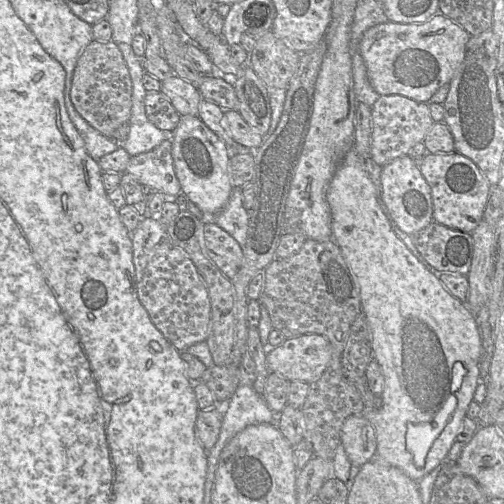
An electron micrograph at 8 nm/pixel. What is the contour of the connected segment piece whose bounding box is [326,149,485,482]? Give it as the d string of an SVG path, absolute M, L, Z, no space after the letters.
M351 149L346 153L337 167L329 183L326 197L331 212L332 239L339 246L345 262L357 279L360 288L361 311L366 315L371 331L373 359L379 363L384 376L382 408L380 410L365 410L363 413L364 417L372 423L375 429L377 441L376 458L388 465L400 469L409 478L419 482L435 468L440 467L446 462L448 453L453 443L456 441L456 436L458 435L463 419L466 416L467 408L473 400L476 387L479 382L485 382L481 379L479 371L482 342L480 331L475 320L475 314L469 309L467 304L464 304L451 295L440 282L439 278L429 272L395 234L384 213L384 204L377 194L376 187L366 170L366 163L357 155L354 149Z

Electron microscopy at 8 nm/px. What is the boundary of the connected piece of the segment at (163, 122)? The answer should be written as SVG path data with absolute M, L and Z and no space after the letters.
M162 91L147 92L145 112L148 120L162 131L173 132L180 123L181 116Z

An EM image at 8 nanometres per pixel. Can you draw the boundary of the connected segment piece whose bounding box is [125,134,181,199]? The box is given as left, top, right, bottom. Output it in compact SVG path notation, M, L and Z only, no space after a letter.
M172 134L171 139L163 141L153 150L132 156L125 172L132 175L142 186L150 186L157 192L163 193L167 199L180 194L181 185L176 176L172 157Z

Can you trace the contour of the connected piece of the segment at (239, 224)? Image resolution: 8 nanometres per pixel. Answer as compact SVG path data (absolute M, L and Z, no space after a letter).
M233 188L225 207L211 219L243 247L247 240L249 212L243 206L242 189Z

